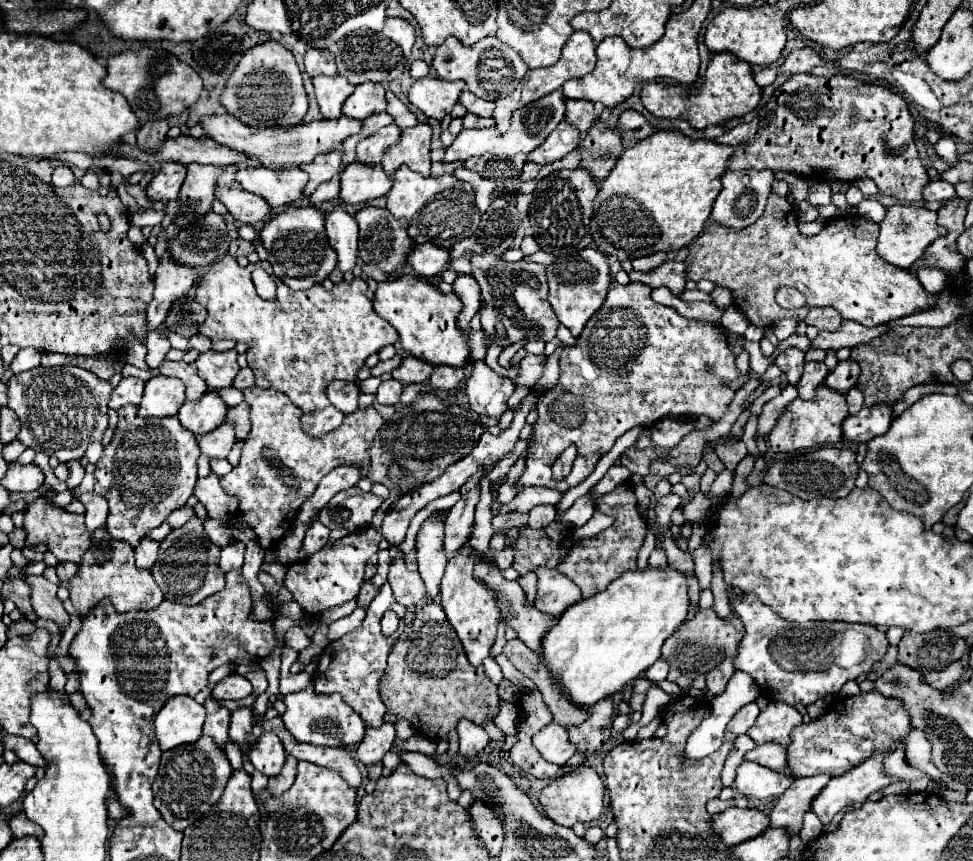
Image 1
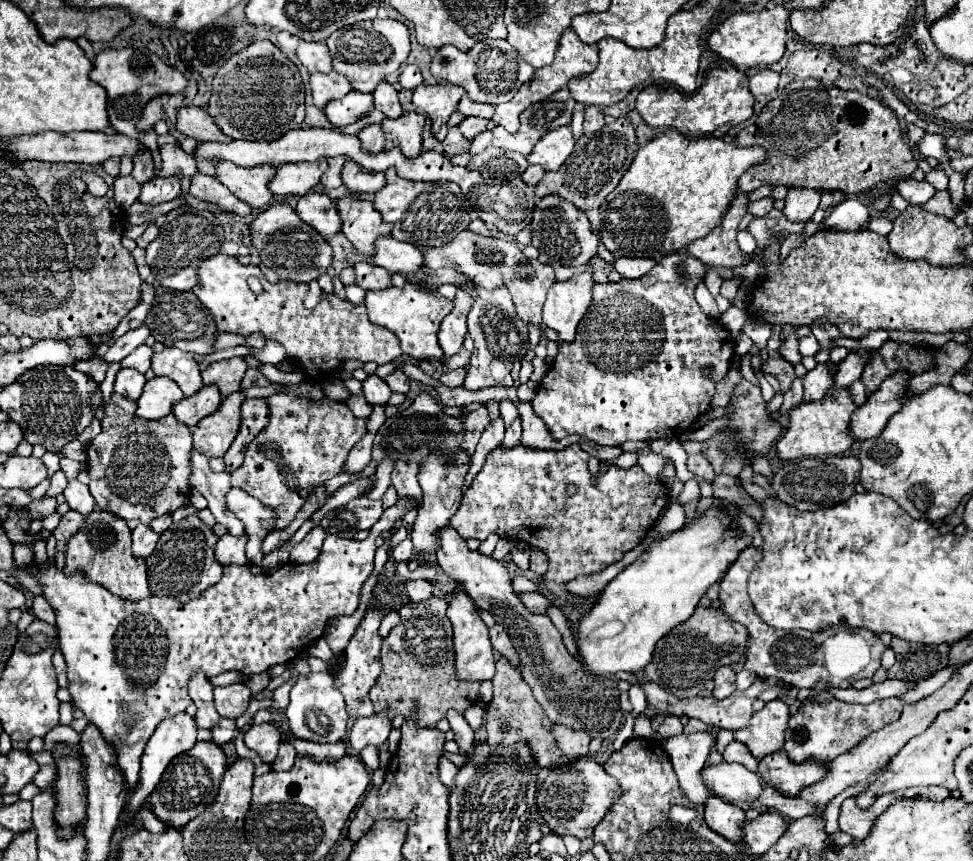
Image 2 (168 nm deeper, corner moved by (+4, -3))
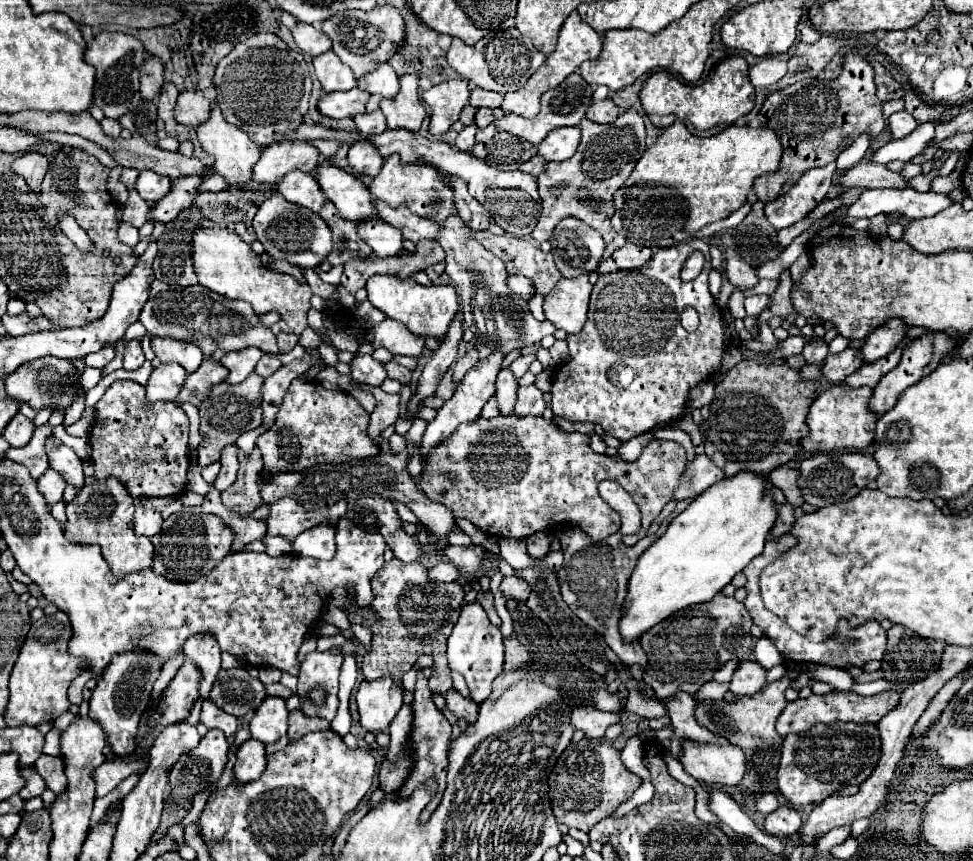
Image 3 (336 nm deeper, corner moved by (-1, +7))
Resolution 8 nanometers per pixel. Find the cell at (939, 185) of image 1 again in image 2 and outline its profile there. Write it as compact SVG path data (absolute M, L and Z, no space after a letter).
M899 180L897 182L897 192L907 200L907 202L911 202L911 204L917 204L917 206L921 206L921 204L925 204L937 190L929 184L929 182L915 182L915 180Z

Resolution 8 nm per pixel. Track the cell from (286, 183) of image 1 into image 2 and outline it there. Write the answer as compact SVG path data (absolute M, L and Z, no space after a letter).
M227 160L215 162L215 178L229 188L233 196L247 202L253 208L267 208L273 200L267 184L273 178L275 168L269 164L257 168L241 168Z

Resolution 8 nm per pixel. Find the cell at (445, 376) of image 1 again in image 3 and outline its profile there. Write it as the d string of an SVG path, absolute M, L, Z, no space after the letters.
M476 350L466 352L466 354L456 362L456 366L454 366L454 372L452 372L454 382L460 382L460 380L464 378L464 374L466 374L476 362L478 362L478 352L476 352Z

